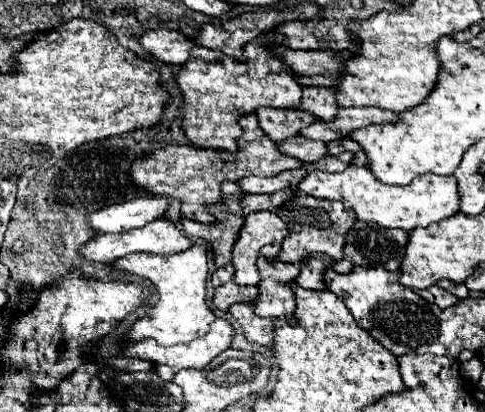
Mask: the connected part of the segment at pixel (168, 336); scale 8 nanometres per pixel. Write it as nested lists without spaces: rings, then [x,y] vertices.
[[[195,245],[181,255],[132,253],[113,263],[117,269],[123,269],[125,274],[137,273],[141,278],[151,280],[159,291],[159,299],[147,306],[147,315],[133,325],[133,329],[127,333],[127,339],[155,339],[159,345],[175,345],[207,335],[211,323],[217,319],[213,309],[207,305],[207,263],[209,251],[205,245]]]

